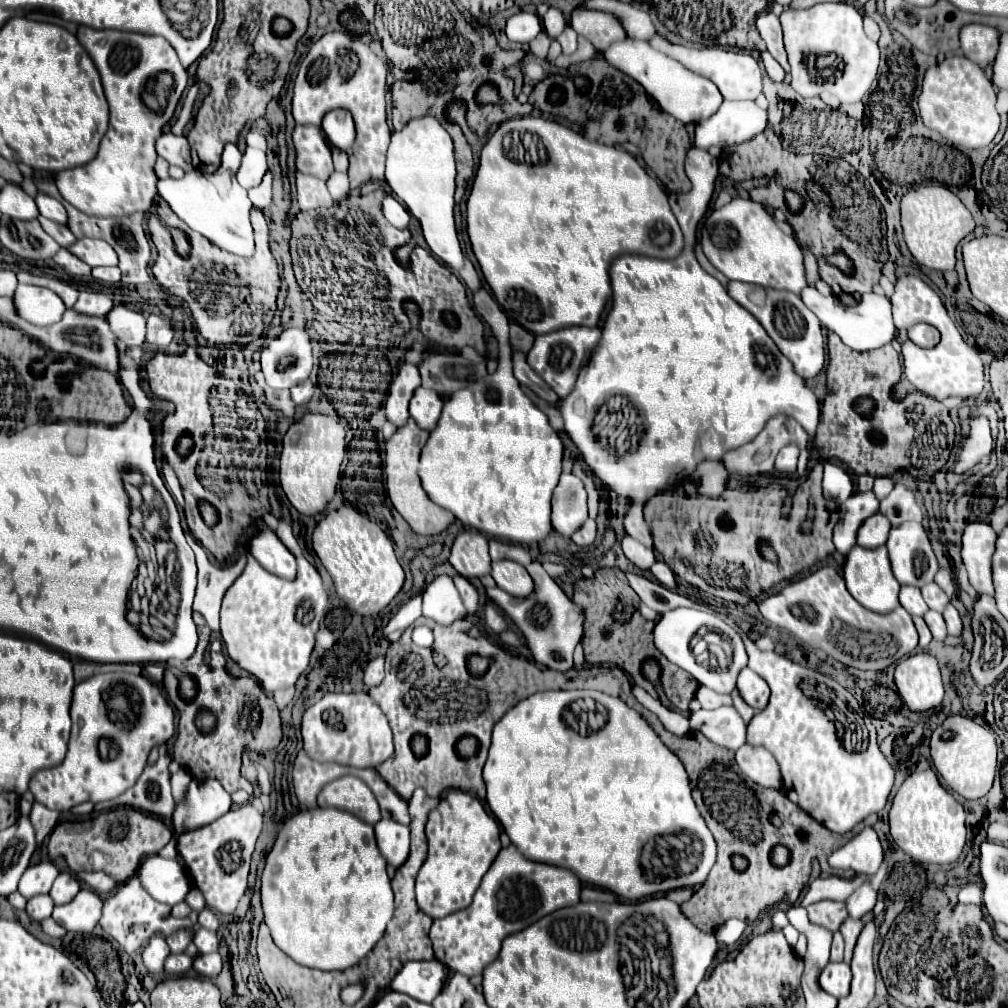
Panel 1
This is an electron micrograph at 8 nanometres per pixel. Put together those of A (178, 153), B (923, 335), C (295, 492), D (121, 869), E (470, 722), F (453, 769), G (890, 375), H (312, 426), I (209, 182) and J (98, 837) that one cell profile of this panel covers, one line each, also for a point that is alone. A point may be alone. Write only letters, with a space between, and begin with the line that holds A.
A
B
C H
D J
E F
G
I

